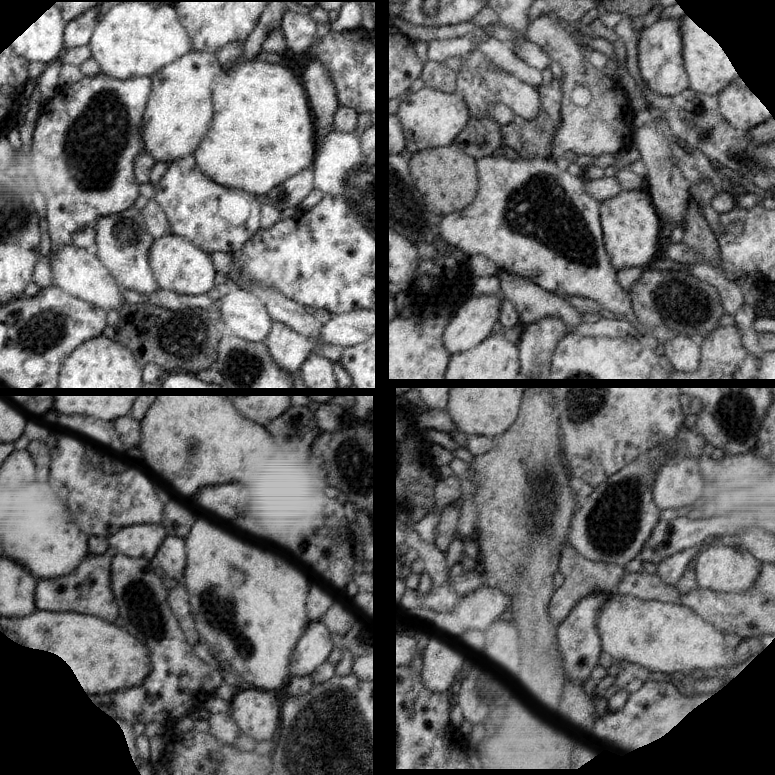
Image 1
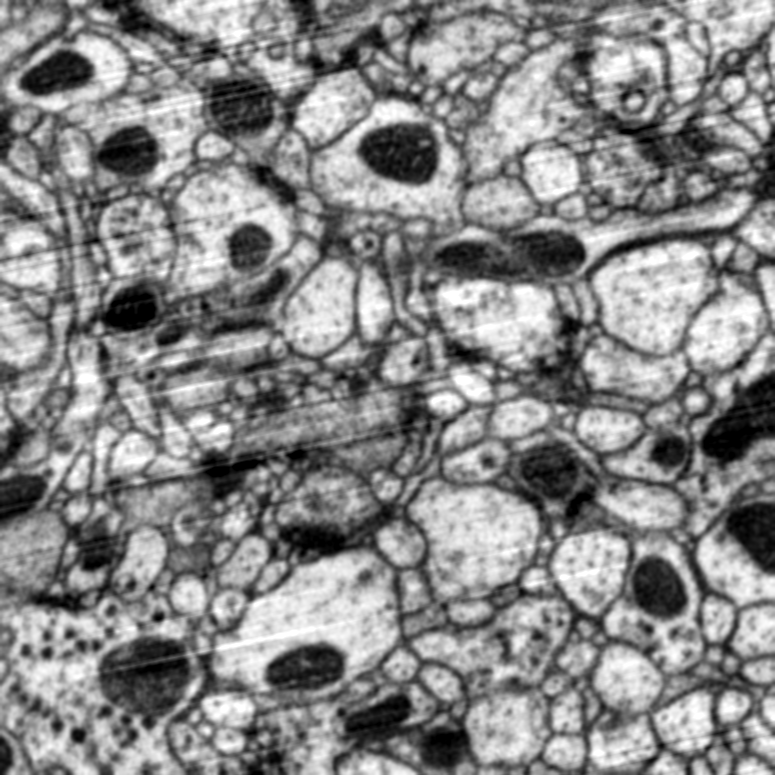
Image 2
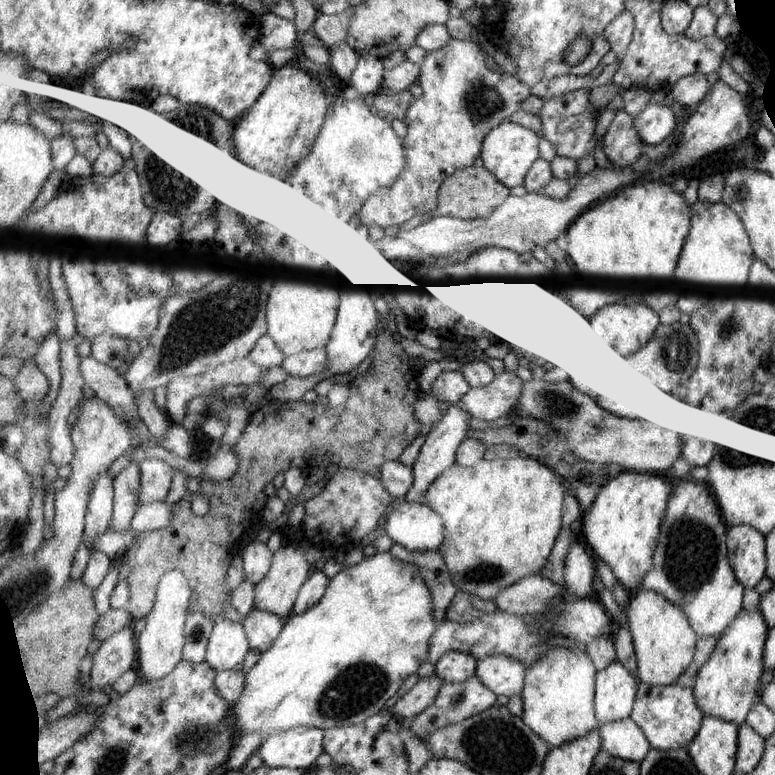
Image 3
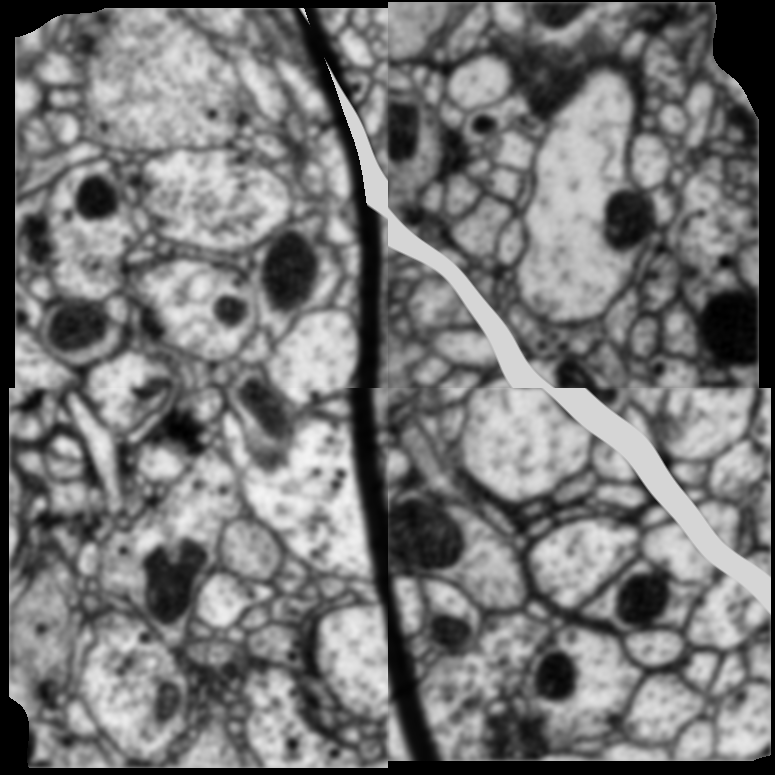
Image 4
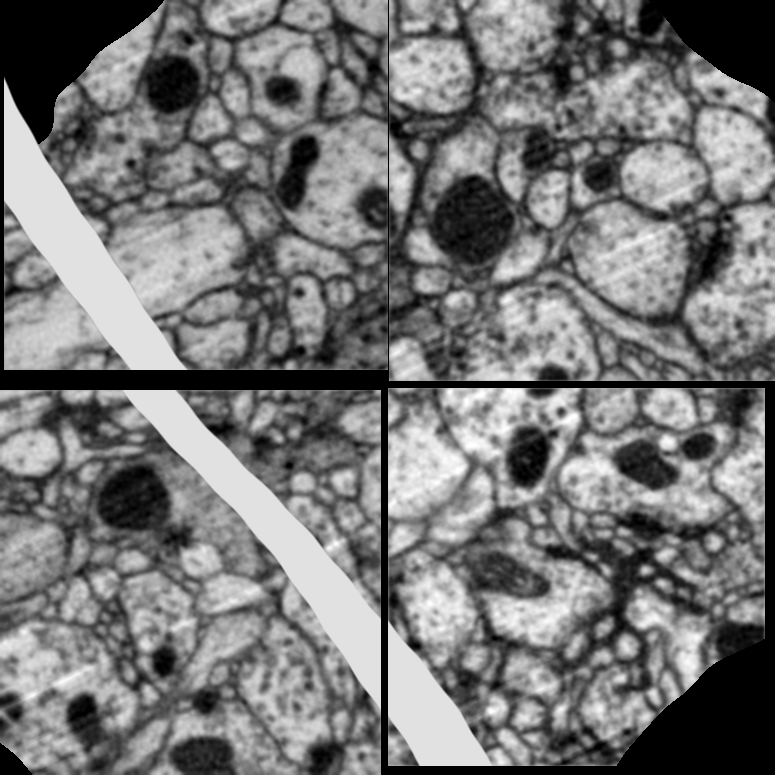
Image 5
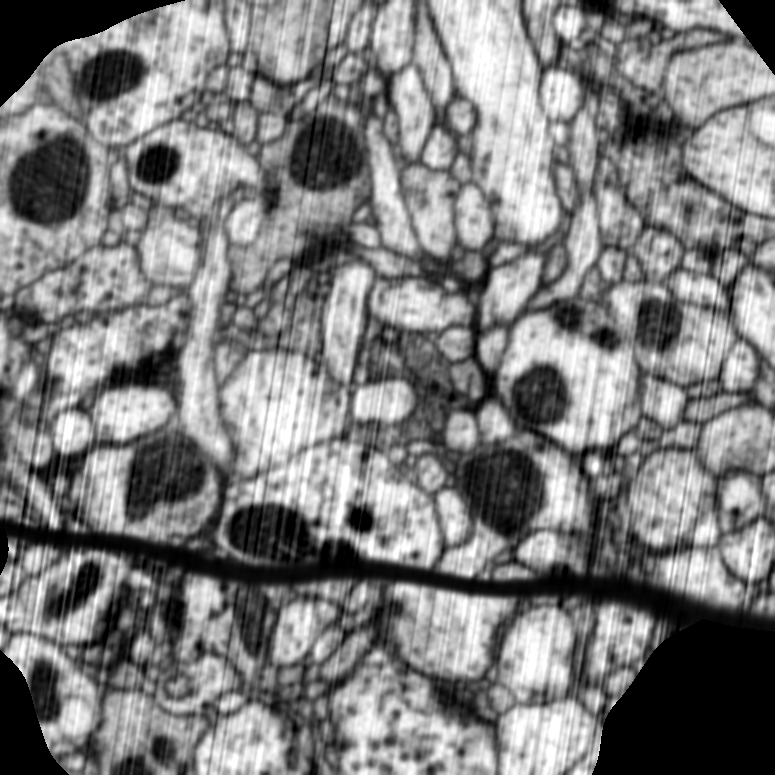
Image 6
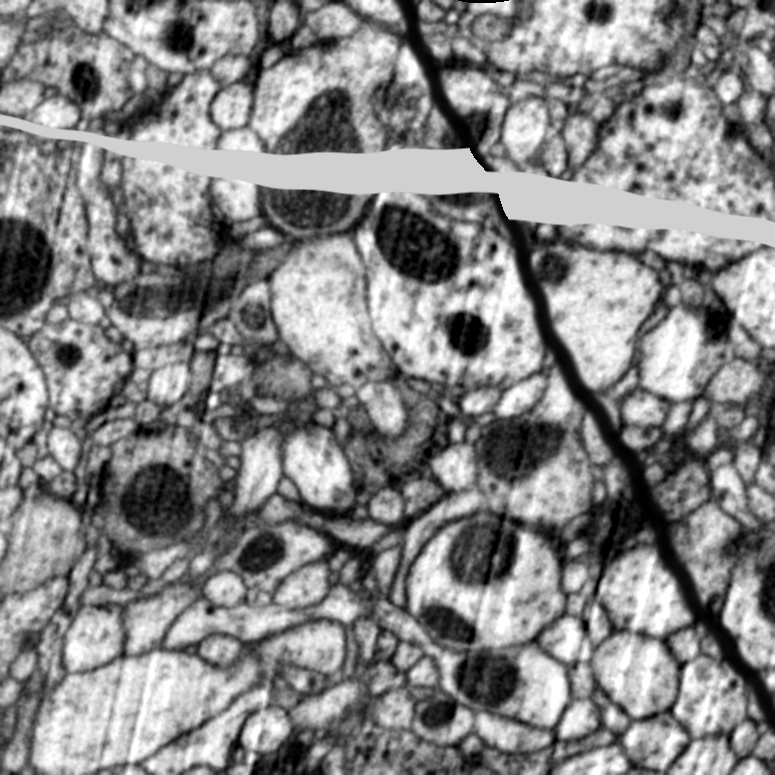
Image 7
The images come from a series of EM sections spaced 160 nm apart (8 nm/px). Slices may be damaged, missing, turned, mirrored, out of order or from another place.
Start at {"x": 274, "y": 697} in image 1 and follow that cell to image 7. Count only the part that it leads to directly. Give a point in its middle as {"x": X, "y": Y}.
{"x": 269, "y": 729}

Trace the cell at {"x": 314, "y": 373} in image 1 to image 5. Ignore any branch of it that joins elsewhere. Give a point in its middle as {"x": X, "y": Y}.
{"x": 456, "y": 306}

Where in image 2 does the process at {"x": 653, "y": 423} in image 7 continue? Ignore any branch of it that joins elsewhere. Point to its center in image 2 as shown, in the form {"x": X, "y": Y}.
{"x": 608, "y": 365}

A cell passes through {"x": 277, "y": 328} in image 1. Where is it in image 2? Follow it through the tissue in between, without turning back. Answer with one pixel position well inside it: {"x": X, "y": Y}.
{"x": 464, "y": 432}

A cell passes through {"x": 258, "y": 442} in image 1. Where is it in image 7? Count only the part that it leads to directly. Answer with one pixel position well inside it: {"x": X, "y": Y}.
{"x": 482, "y": 584}

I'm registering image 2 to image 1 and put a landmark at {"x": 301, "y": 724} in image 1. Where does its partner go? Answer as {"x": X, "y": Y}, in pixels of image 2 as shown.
{"x": 187, "y": 679}

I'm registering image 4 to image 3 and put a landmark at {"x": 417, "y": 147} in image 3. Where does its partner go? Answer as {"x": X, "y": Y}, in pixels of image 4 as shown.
{"x": 187, "y": 513}

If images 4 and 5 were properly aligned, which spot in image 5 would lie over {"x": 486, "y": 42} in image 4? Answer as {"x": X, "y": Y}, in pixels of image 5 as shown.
{"x": 1, "y": 472}

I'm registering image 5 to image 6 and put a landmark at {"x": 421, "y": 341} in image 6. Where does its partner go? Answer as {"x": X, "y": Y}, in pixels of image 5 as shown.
{"x": 342, "y": 328}

